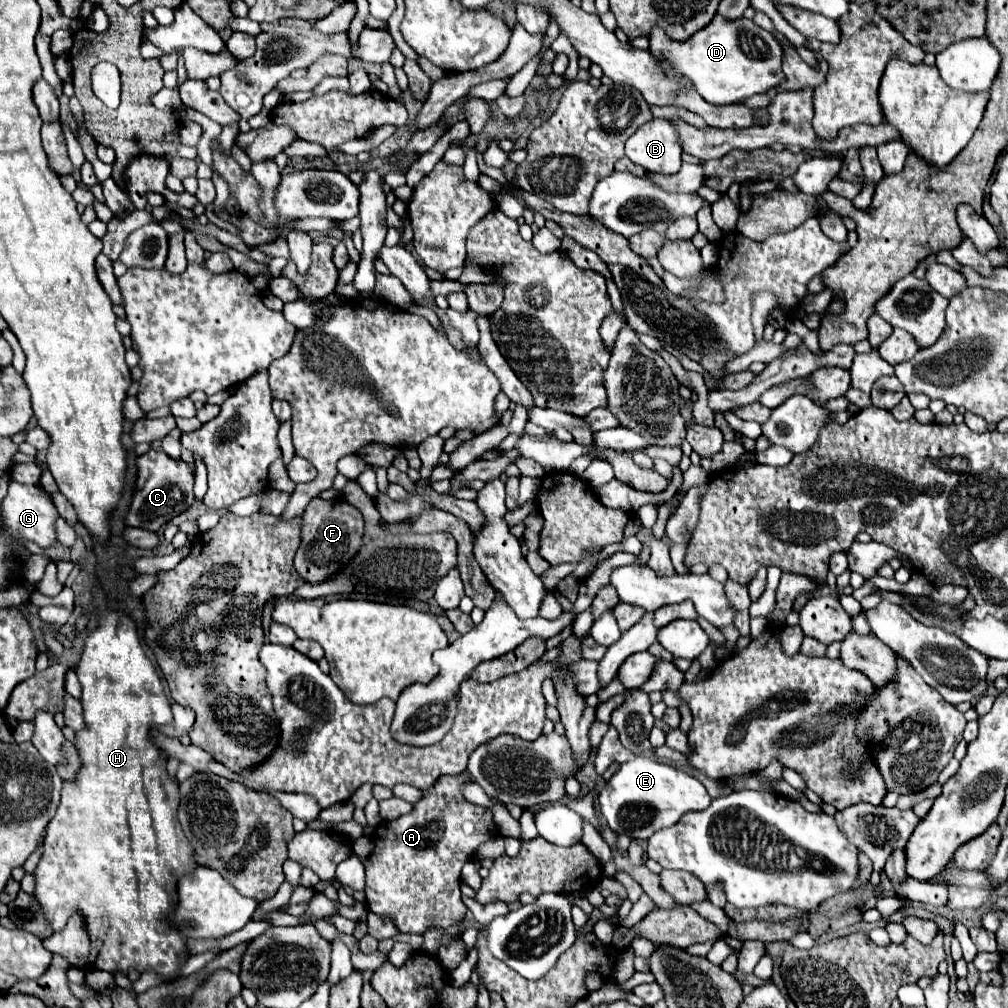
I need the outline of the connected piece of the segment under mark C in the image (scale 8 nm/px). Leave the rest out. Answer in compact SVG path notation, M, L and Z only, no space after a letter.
M147 451L145 455L137 457L137 481L135 493L131 497L129 511L125 515L127 527L141 527L147 531L159 531L169 523L173 517L183 513L193 505L193 473L187 463L175 461L165 453Z

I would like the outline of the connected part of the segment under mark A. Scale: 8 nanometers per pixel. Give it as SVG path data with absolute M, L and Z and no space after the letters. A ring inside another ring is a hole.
M469 771L441 775L423 791L411 813L383 821L373 831L375 849L365 861L367 907L377 915L389 915L399 931L421 935L429 927L459 923L467 913L459 891L461 867L473 859L481 843L493 837L495 821L491 809L469 803L461 795L465 783L471 783Z

